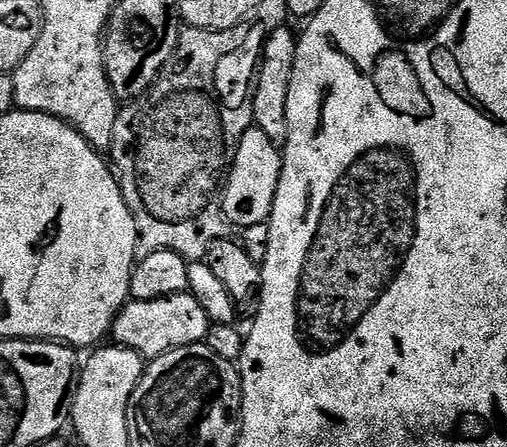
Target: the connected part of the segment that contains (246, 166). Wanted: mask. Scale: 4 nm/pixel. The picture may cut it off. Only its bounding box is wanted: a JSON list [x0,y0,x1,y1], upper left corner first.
[224,128,284,228]

